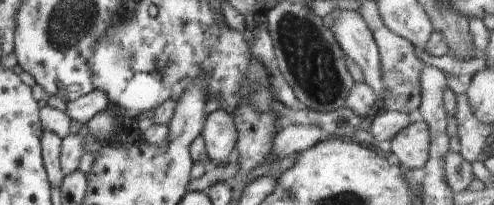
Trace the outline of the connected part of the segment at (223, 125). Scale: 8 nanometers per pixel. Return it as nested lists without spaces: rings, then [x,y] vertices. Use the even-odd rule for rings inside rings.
[[[219,109],[210,113],[202,127],[202,139],[206,143],[207,158],[213,166],[226,166],[229,155],[237,143],[237,130],[233,115]]]

